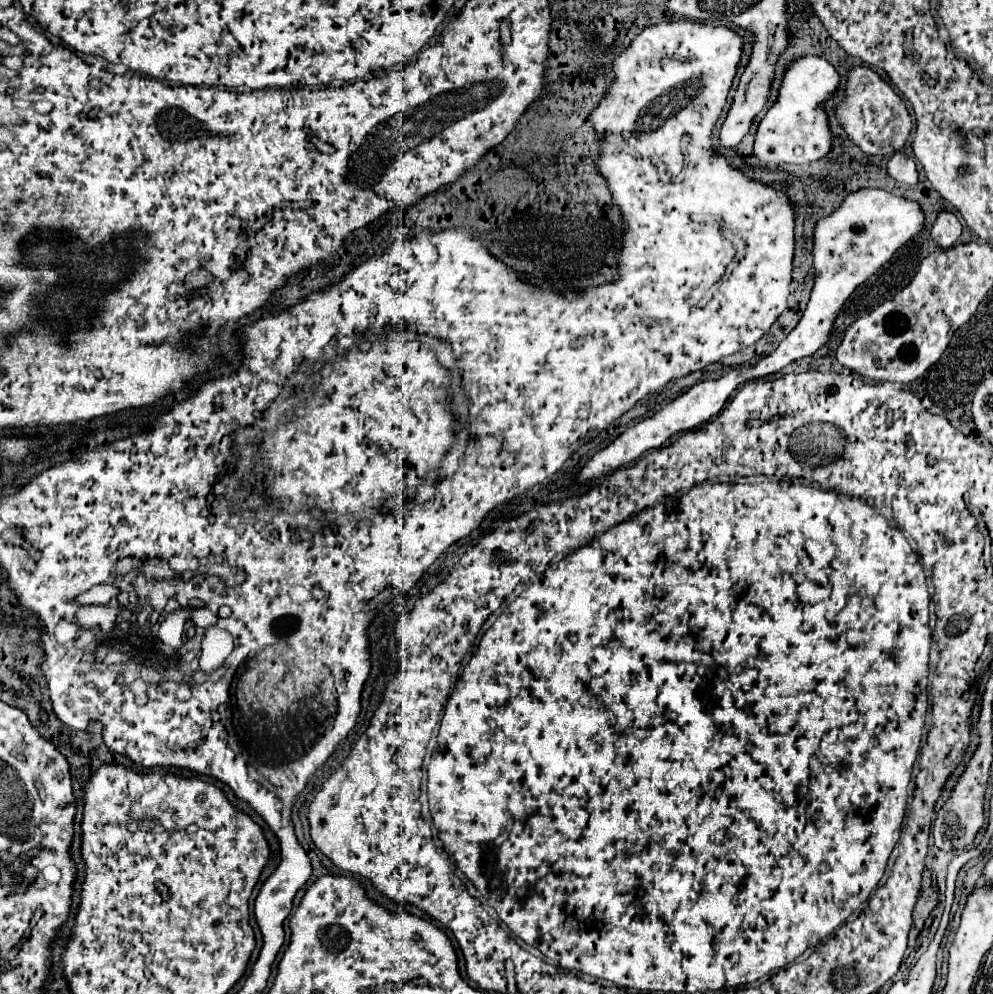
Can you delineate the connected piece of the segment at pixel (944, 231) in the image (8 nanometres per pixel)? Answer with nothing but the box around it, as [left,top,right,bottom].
[930,212,962,246]

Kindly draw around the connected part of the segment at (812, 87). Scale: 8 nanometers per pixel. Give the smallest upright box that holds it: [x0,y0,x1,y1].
[754,56,838,164]

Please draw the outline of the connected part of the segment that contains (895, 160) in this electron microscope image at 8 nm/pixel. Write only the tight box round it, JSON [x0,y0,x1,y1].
[888,152,918,184]

